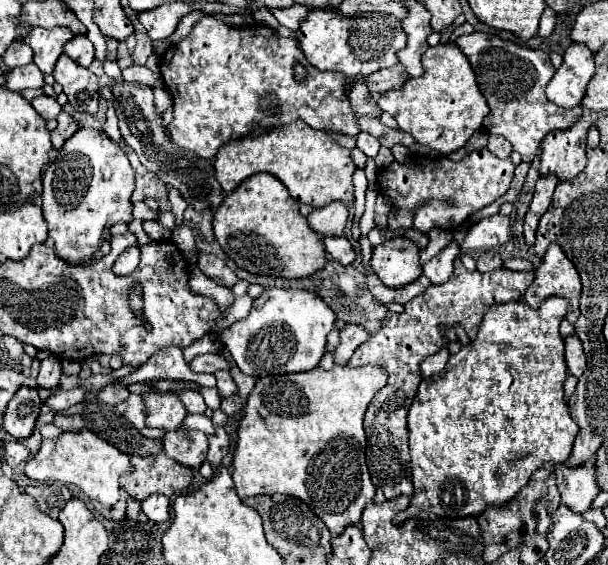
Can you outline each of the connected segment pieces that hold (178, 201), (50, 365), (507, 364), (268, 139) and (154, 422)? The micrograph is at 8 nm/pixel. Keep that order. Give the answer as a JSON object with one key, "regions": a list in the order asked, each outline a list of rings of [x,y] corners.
{"regions":[[[[174,188],[169,190],[168,199],[172,204],[172,210],[175,217],[175,223],[179,224],[183,221],[183,213],[188,207],[186,200],[181,196],[180,192]]],[[[54,355],[46,357],[46,359],[40,363],[40,373],[38,373],[38,377],[36,377],[38,387],[40,387],[42,391],[52,391],[54,387],[58,387],[60,377],[62,377],[62,371],[60,371],[60,361],[58,361],[58,357],[54,357]]],[[[548,297],[542,301],[542,305],[538,309],[528,307],[522,301],[508,301],[508,303],[498,303],[498,305],[490,305],[490,309],[486,311],[480,331],[476,335],[476,339],[472,343],[468,343],[466,347],[462,347],[456,355],[450,355],[446,369],[442,371],[442,377],[422,377],[416,397],[410,405],[408,411],[408,445],[410,445],[410,463],[412,463],[412,485],[414,485],[414,495],[412,501],[408,505],[408,509],[398,515],[394,521],[400,523],[404,519],[410,519],[414,515],[418,515],[420,511],[432,511],[440,517],[476,517],[478,513],[482,513],[488,505],[504,505],[506,501],[510,501],[530,479],[530,475],[544,467],[546,463],[566,463],[570,453],[572,453],[572,445],[574,445],[574,437],[578,433],[578,425],[574,423],[574,419],[570,417],[568,405],[564,401],[564,379],[566,379],[566,361],[564,361],[564,339],[558,333],[558,325],[566,315],[566,307],[568,301],[564,297]]],[[[298,119],[290,125],[274,127],[264,135],[246,135],[242,139],[228,141],[214,159],[216,179],[224,195],[232,193],[242,183],[242,179],[266,171],[278,177],[298,203],[308,203],[312,207],[322,207],[330,201],[352,201],[354,169],[356,165],[348,149],[336,145],[324,131],[316,131]]],[[[168,393],[168,395],[144,395],[146,403],[146,425],[148,427],[164,427],[168,431],[174,431],[180,427],[182,419],[186,417],[186,409],[178,395]]]]}

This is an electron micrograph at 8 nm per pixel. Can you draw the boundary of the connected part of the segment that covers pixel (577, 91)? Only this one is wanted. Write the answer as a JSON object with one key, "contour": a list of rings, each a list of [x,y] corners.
{"contour":[[[572,41],[564,51],[562,65],[556,69],[554,77],[546,87],[546,97],[562,107],[578,107],[592,75],[592,51],[586,49],[586,45]]]}

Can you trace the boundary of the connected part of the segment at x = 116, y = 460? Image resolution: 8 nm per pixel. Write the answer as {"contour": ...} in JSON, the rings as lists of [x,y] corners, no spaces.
{"contour":[[[66,431],[56,439],[42,441],[40,451],[26,461],[26,475],[34,481],[46,483],[46,481],[60,481],[60,483],[72,483],[80,487],[90,499],[100,501],[102,505],[114,505],[120,497],[118,479],[122,473],[130,471],[132,465],[128,461],[128,455],[118,451],[116,447],[108,445],[100,437],[96,437],[92,431]]]}

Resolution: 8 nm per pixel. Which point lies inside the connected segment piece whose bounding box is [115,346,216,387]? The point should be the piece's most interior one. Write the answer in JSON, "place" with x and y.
{"place":[168,363]}

